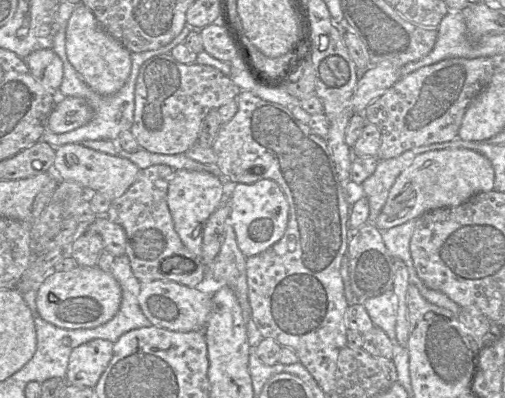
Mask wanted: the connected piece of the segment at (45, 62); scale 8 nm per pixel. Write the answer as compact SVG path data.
M39 49L24 58L31 74L46 88L57 92L63 80L63 62L53 49Z

